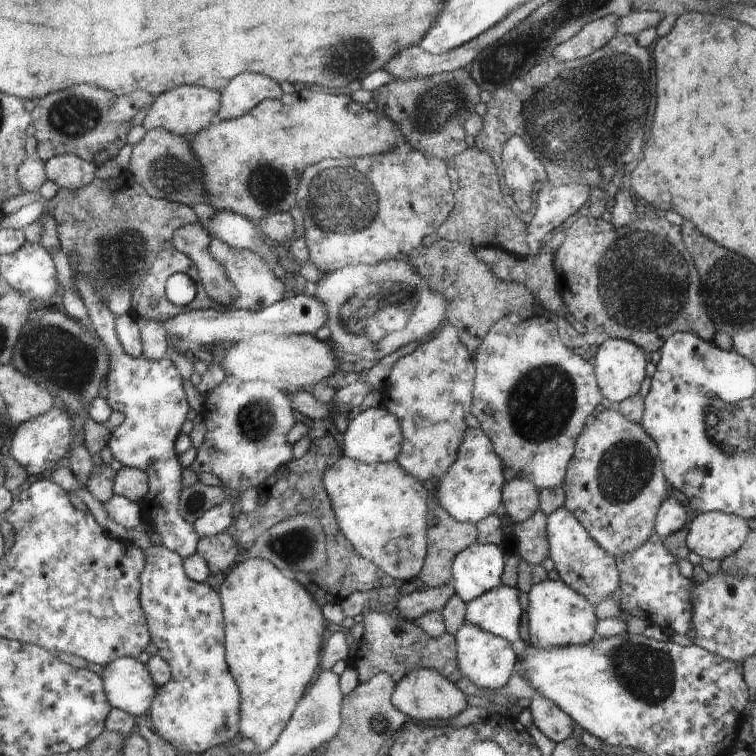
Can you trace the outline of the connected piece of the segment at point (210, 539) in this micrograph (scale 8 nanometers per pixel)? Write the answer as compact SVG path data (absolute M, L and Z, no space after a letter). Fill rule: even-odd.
M228 533L205 536L198 543L198 555L207 562L213 574L218 574L218 572L226 574L238 554L237 545L235 537Z

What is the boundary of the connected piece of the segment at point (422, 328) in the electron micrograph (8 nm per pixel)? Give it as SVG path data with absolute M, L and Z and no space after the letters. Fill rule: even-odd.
M405 260L350 265L325 274L316 284L314 297L326 305L333 350L356 354L358 359L380 360L402 346L427 339L446 317L446 296L431 289Z

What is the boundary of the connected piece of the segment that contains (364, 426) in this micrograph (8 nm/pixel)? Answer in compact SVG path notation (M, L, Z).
M372 407L356 410L344 433L345 456L366 464L396 462L403 444L401 421L387 408Z

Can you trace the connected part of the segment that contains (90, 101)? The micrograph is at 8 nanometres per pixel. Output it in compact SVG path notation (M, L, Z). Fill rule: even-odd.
M86 84L38 100L38 106L31 112L37 141L36 155L47 163L55 156L74 153L100 167L111 158L118 158L122 148L128 144L132 120L138 116L140 110L151 110L154 102L156 98L148 92L118 96L110 90Z

